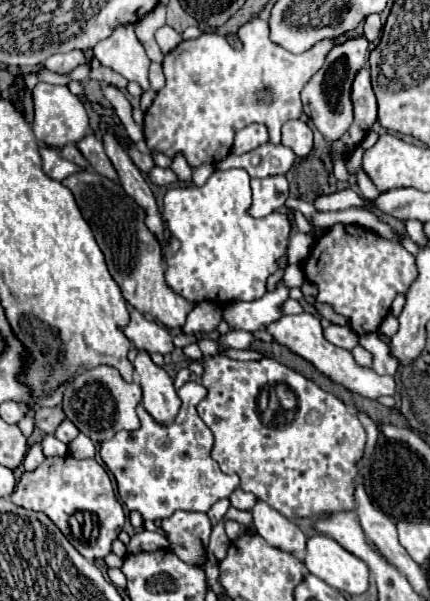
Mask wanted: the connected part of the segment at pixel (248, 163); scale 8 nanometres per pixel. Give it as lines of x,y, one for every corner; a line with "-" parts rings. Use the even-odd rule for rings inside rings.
265,143
245,155
227,155
217,167
219,169
245,169
251,177
285,175
295,161
295,153
283,145

